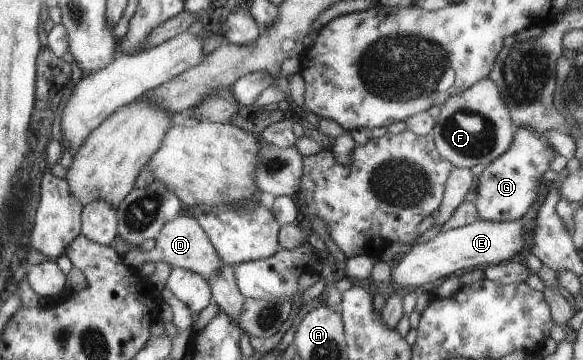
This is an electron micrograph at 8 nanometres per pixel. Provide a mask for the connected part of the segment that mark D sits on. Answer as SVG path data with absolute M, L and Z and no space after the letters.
M177 215L169 222L166 222L162 226L162 230L156 234L154 242L154 248L143 252L136 247L129 248L128 252L121 256L121 260L125 266L134 270L137 267L148 262L164 262L170 266L170 268L180 267L184 270L190 270L194 274L198 274L200 278L206 279L206 282L210 278L214 278L222 266L222 260L218 257L218 254L213 250L212 244L208 240L208 236L204 234L204 230L198 226L194 217L188 218L188 216Z

